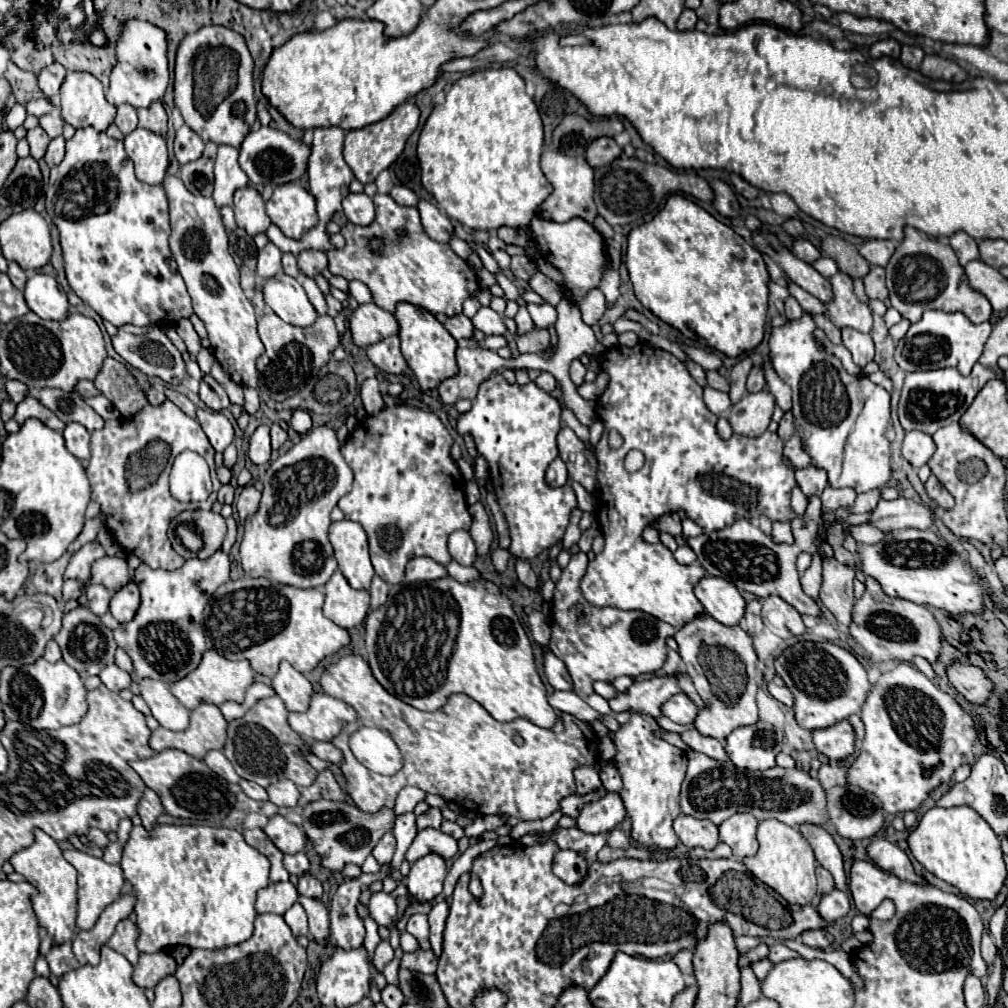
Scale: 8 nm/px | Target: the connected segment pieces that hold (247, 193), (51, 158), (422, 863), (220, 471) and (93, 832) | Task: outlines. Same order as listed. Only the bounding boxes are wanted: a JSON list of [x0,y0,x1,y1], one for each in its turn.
[[234,187,270,237],[44,137,66,167],[408,853,446,901],[216,453,232,483],[86,827,108,849]]

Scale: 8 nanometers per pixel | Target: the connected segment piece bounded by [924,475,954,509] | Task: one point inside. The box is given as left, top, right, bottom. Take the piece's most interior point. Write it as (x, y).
(937, 493)

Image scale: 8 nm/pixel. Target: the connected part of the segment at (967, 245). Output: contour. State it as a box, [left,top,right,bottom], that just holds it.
[948,231,980,265]

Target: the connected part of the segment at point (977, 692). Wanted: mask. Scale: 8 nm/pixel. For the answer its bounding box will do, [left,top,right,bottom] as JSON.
[946,659,994,705]

